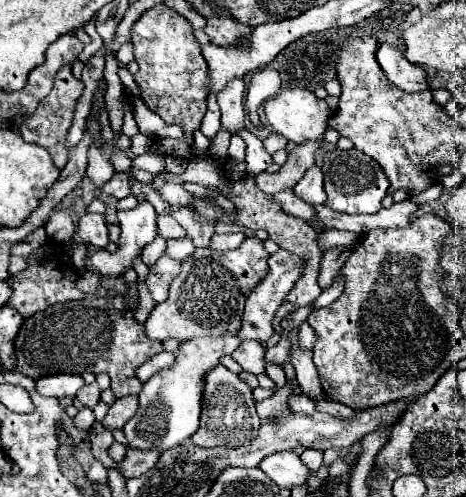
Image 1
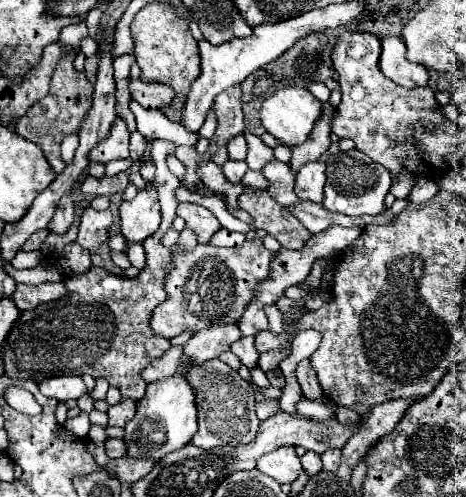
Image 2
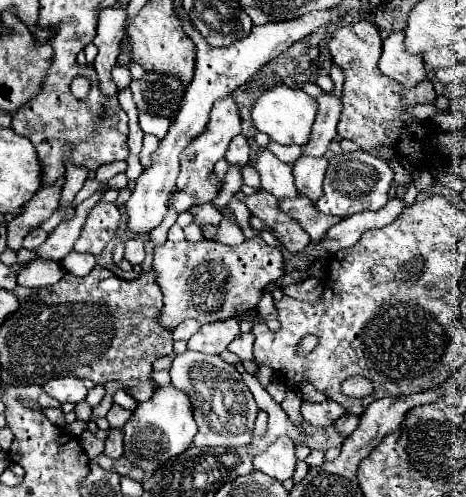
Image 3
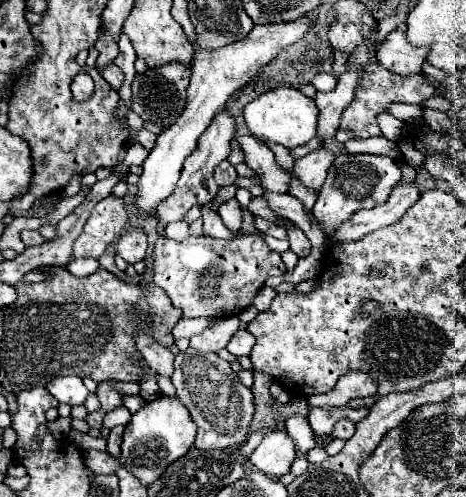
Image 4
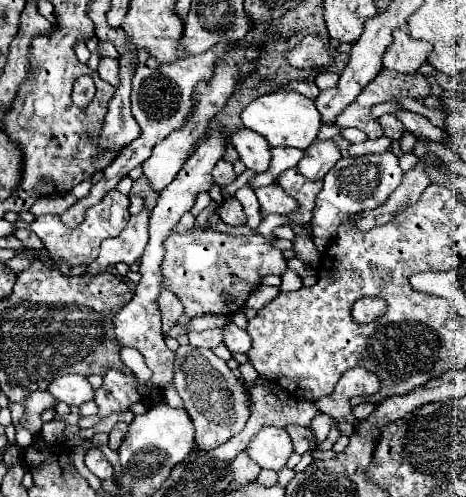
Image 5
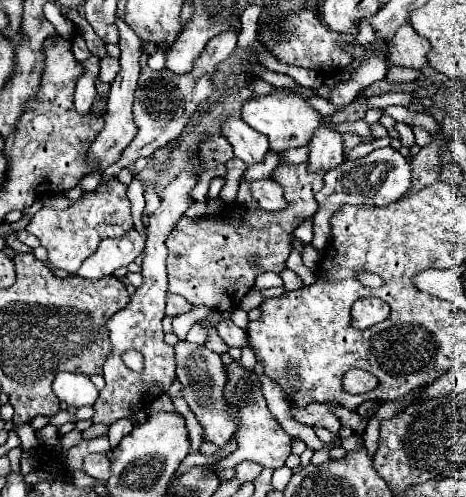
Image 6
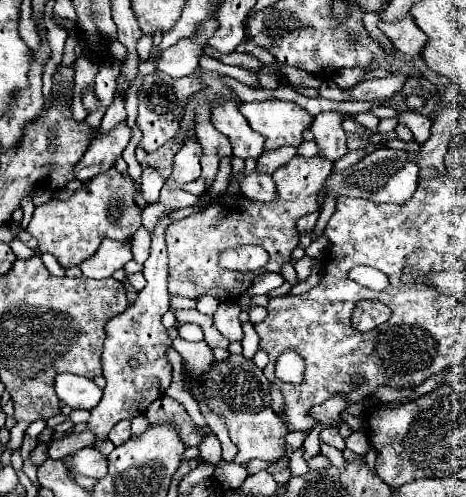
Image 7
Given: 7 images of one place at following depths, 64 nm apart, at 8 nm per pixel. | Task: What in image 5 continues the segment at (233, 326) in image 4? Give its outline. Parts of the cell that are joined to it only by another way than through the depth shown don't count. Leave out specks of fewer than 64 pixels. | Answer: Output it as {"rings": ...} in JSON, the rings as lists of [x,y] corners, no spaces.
{"rings":[[[220,328],[204,330],[204,332],[190,332],[188,338],[190,338],[190,344],[198,346],[198,348],[214,348],[214,346],[218,346],[222,342]]]}

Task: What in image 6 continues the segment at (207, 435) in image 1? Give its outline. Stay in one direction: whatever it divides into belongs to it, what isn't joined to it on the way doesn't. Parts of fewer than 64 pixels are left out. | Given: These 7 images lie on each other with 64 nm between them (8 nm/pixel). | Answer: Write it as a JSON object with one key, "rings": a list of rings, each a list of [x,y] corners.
{"rings":[[[180,340],[176,346],[176,376],[182,382],[184,400],[190,404],[190,410],[196,414],[198,422],[206,430],[206,440],[218,444],[220,448],[226,446],[236,430],[236,422],[226,412],[226,402],[222,398],[222,388],[226,384],[224,364],[216,352],[208,352],[202,344],[190,344]]]}

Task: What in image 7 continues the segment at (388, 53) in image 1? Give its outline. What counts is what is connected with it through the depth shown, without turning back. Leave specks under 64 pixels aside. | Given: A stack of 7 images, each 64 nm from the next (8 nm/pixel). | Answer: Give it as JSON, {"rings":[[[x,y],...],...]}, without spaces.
{"rings":[[[408,14],[406,18],[402,20],[396,20],[396,22],[386,22],[386,20],[380,20],[378,22],[378,28],[390,38],[390,42],[404,54],[410,54],[410,56],[420,56],[424,44],[426,44],[426,36],[424,32],[416,26],[414,18]]]}

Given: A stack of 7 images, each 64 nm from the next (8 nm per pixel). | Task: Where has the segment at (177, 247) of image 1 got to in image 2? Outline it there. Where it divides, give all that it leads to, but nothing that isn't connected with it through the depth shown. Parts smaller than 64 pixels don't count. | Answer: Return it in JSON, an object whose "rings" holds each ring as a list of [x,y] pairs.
{"rings":[[[184,228],[180,232],[180,240],[178,240],[178,246],[180,248],[194,248],[198,244],[198,238],[196,238],[196,232],[192,232],[190,228]]]}

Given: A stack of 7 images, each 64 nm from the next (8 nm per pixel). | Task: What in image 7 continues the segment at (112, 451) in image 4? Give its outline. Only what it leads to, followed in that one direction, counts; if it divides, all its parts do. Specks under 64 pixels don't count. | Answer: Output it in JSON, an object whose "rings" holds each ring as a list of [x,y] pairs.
{"rings":[[[120,420],[120,424],[116,424],[116,428],[112,428],[112,432],[110,432],[108,438],[110,438],[110,442],[114,446],[124,444],[130,438],[130,422],[128,420]]]}

